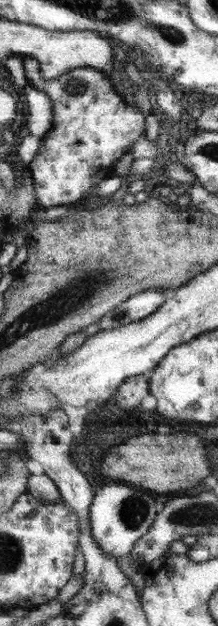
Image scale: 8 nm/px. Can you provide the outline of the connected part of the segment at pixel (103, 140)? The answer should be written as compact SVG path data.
M22 58L28 84L46 92L53 101L54 123L51 130L42 137L42 148L30 162L29 169L34 178L38 205L43 209L54 206L74 206L87 199L91 191L106 176L115 175L119 160L130 152L133 143L145 134L145 114L136 106L128 104L121 95L109 75L83 66L75 68L56 79L47 79L42 73L42 64L35 58Z

